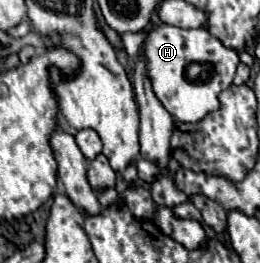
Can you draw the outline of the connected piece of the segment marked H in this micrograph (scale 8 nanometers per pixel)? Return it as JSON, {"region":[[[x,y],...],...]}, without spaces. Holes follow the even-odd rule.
{"region":[[[159,24],[147,32],[147,38],[141,44],[141,52],[145,54],[147,74],[153,86],[155,96],[161,100],[165,110],[173,114],[179,122],[199,122],[207,112],[219,108],[219,92],[229,88],[235,76],[235,68],[239,64],[239,56],[235,50],[225,48],[217,38],[213,38],[205,28],[183,30],[169,24]],[[189,64],[201,64],[207,72],[207,78],[193,80],[187,76]]]}

